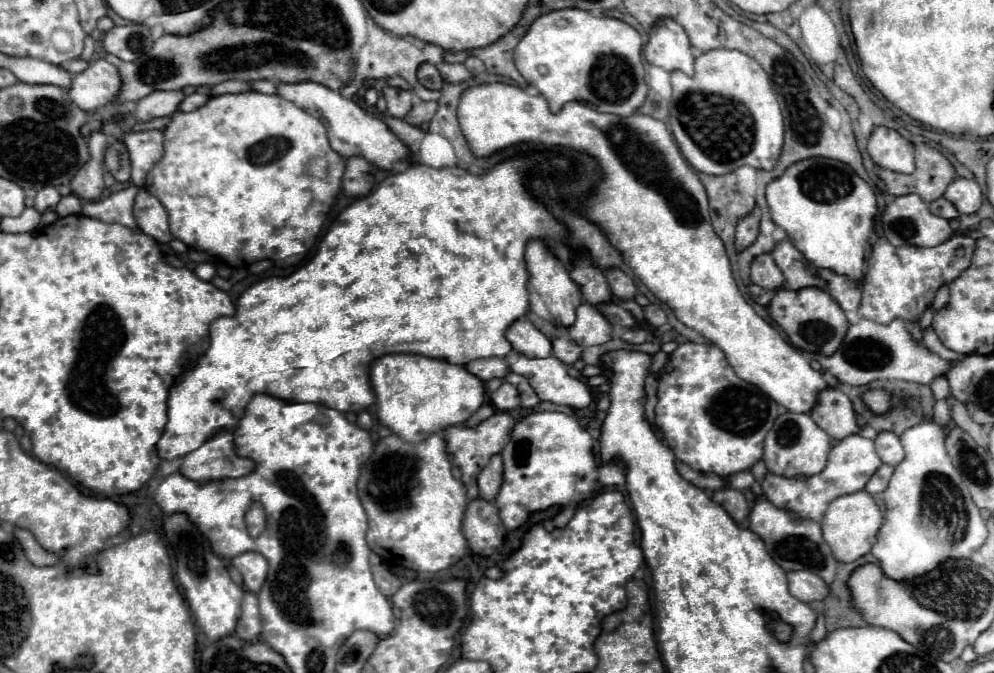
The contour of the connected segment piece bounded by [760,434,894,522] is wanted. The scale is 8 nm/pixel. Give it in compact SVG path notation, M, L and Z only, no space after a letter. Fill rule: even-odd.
M852 434L852 436L846 436L842 438L828 454L828 462L826 462L826 468L820 472L820 474L814 474L814 476L778 476L778 474L772 474L768 472L764 476L764 480L760 482L762 484L762 490L764 490L764 496L780 506L780 508L788 508L792 512L796 512L800 518L808 518L808 520L816 520L820 522L828 504L838 498L838 496L844 496L844 494L854 494L854 492L860 492L860 490L866 490L870 494L880 494L884 492L884 486L888 486L888 478L892 476L892 466L888 464L882 464L882 460L878 458L876 454L876 448L874 448L874 442L868 440L868 438L862 438L858 434Z

